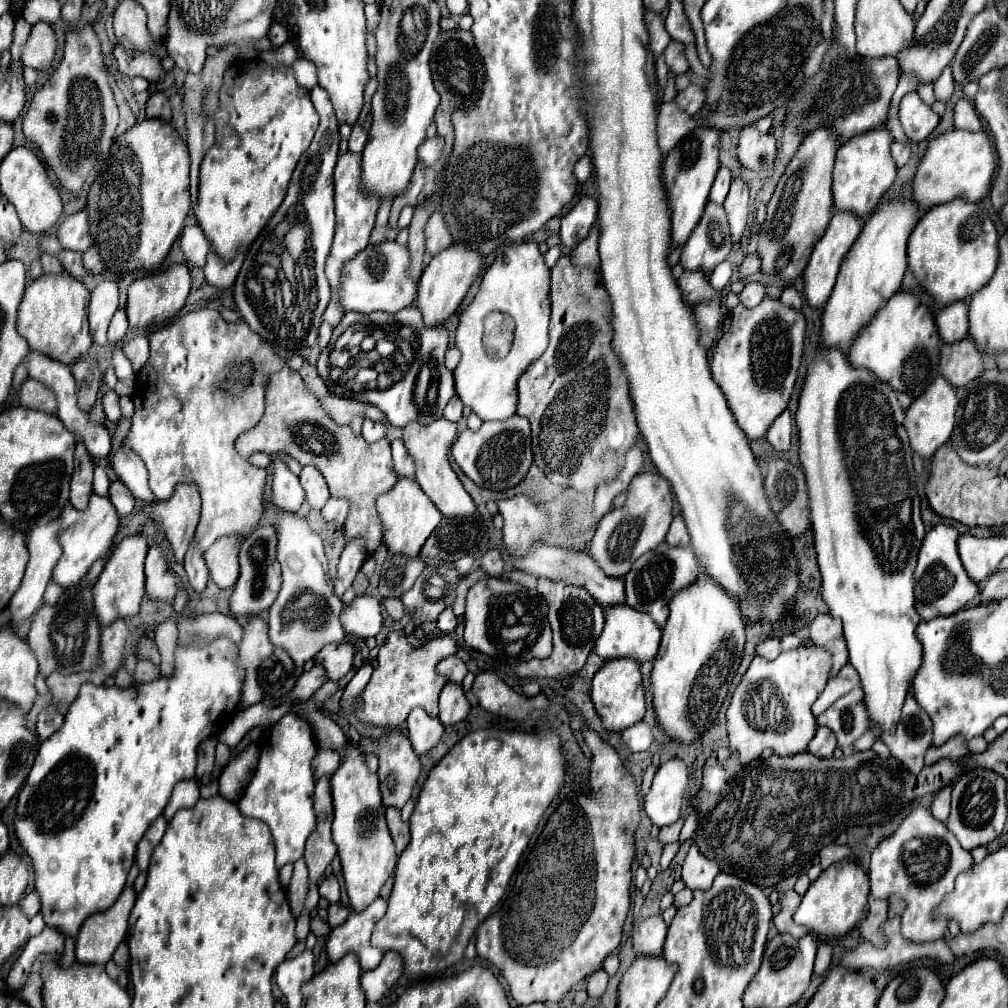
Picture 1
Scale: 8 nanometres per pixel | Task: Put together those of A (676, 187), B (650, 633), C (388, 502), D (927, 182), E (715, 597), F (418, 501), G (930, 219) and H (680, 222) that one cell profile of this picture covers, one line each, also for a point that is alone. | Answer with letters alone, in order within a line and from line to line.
A H
B
C F
D
E
G

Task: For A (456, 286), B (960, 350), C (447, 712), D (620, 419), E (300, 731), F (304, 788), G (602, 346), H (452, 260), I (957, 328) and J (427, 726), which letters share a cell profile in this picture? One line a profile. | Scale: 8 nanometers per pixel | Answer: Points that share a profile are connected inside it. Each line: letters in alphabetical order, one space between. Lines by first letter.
A H
B
C
D G
E F
I
J

